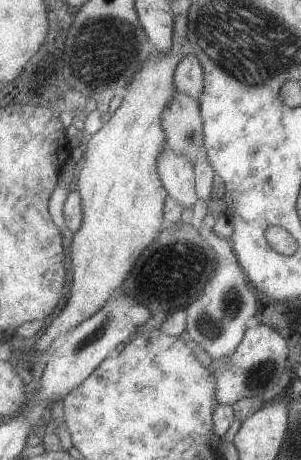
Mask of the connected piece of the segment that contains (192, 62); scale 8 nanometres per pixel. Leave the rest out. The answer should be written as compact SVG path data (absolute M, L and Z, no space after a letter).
M195 53L187 54L177 63L174 72L174 85L177 91L198 100L204 87L204 70Z

